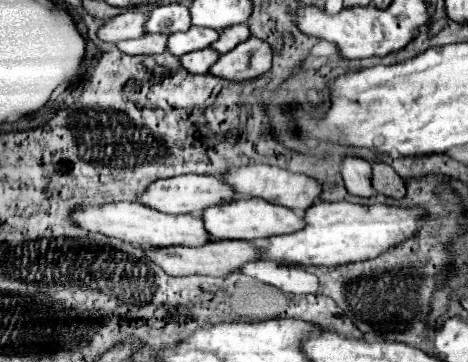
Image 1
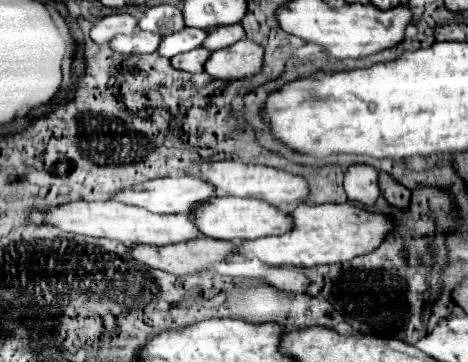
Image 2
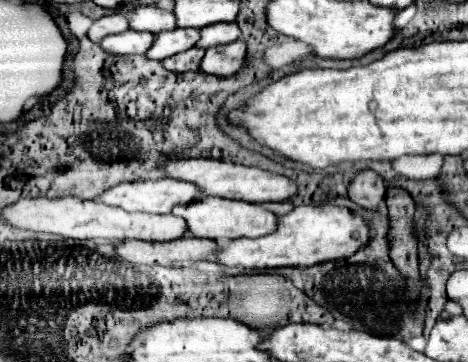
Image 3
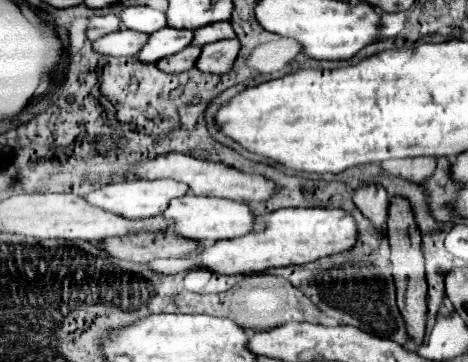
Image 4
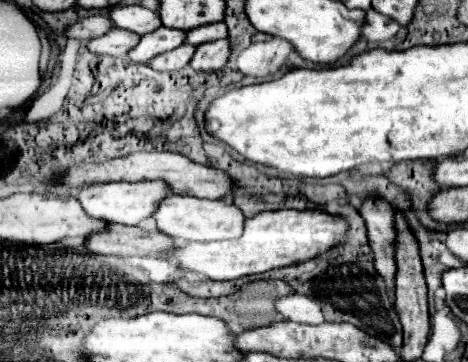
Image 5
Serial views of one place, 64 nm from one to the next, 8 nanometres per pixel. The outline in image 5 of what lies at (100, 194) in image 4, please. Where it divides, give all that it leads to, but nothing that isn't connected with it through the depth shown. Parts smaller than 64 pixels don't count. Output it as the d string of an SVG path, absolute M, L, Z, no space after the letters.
M108 182L108 184L90 184L82 186L76 192L76 198L80 200L82 208L88 212L88 216L106 220L106 222L120 222L128 226L138 226L144 218L152 216L158 202L166 198L170 192L162 182Z

